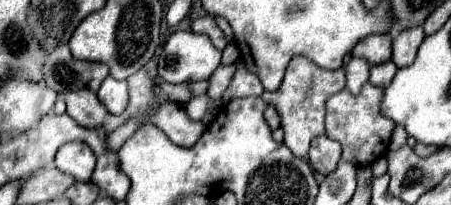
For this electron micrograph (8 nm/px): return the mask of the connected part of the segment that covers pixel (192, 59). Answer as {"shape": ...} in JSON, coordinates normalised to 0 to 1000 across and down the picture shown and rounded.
{"shape":[[[390,151],[368,200],[359,268],[350,278],[350,366],[373,405],[421,405],[421,395],[452,395],[461,385],[488,317],[492,259],[475,239],[466,180],[430,151]]]}

